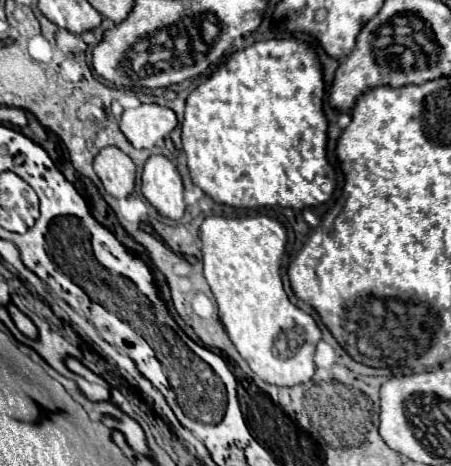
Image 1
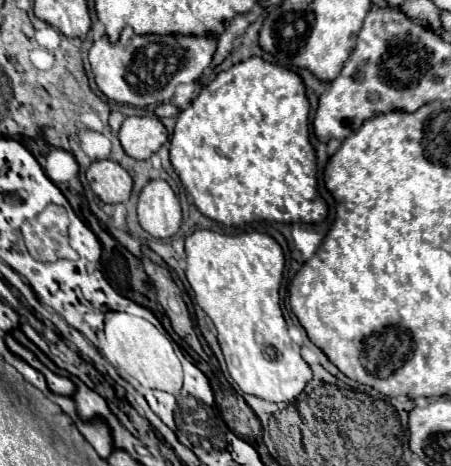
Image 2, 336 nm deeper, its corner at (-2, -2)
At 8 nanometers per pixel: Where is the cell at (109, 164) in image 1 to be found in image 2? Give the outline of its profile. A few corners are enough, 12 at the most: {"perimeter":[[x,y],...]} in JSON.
{"perimeter":[[95,160],[87,180],[105,204],[125,204],[133,180],[113,160]]}

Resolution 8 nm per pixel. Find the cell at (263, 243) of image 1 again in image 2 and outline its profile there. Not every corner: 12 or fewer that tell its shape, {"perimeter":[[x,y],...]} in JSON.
{"perimeter":[[195,230],[187,280],[231,378],[293,402],[313,372],[279,308],[281,246]]}

